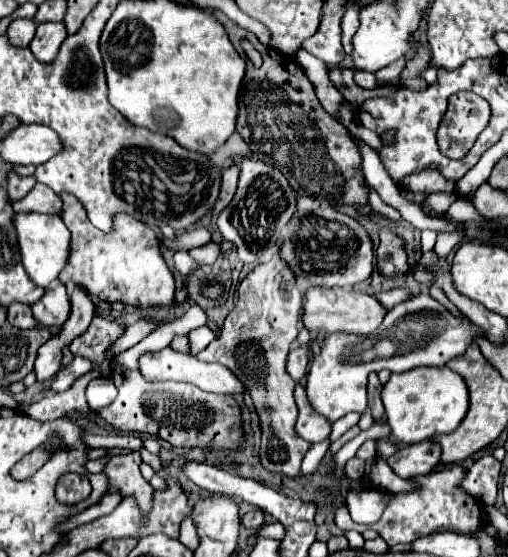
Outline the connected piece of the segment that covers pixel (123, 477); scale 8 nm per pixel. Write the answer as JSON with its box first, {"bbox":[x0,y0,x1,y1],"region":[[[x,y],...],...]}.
{"bbox":[104,452,154,510],"region":[[[130,452],[130,454],[112,454],[108,456],[108,462],[104,464],[104,474],[110,480],[110,492],[118,492],[122,498],[134,496],[138,502],[140,510],[150,510],[152,508],[152,494],[154,488],[150,482],[146,482],[140,474],[140,454]]]}

